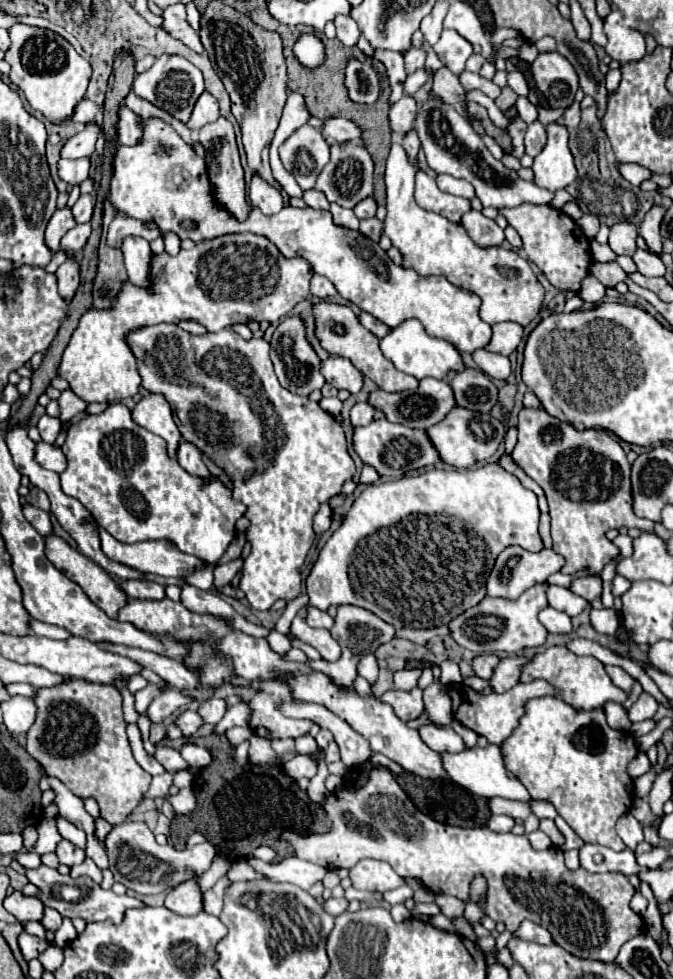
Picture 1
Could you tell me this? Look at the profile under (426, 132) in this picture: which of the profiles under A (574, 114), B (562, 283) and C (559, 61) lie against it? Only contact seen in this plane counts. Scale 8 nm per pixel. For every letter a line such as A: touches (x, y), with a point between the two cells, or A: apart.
A: apart
B: touches (523, 203)
C: apart

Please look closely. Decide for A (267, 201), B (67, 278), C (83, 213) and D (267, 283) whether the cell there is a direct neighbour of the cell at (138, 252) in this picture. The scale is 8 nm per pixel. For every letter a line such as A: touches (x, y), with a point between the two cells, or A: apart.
A: apart
B: apart
C: apart
D: touches (149, 276)

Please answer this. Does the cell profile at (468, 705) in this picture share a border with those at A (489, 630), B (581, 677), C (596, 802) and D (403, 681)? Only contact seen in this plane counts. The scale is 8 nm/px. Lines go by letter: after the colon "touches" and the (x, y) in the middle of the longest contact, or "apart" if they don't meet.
A: apart
B: touches (545, 680)
C: touches (524, 714)
D: apart

